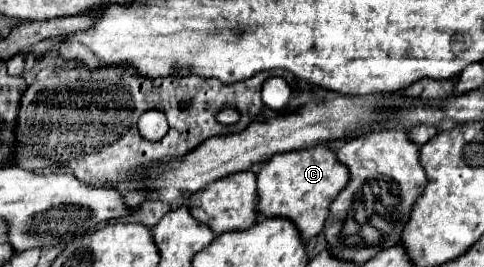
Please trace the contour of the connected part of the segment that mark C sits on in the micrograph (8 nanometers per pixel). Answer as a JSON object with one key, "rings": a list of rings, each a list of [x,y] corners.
{"rings":[[[324,145],[296,149],[296,151],[288,151],[288,153],[276,153],[262,165],[260,173],[256,175],[256,181],[258,181],[258,189],[256,189],[258,191],[258,209],[256,211],[258,211],[258,215],[264,215],[264,217],[290,219],[296,225],[302,239],[318,237],[326,223],[328,205],[334,201],[334,195],[338,195],[338,191],[342,191],[342,187],[346,187],[346,179],[350,179],[346,167],[342,167],[342,163],[338,163],[338,159],[334,159],[334,151]]]}

